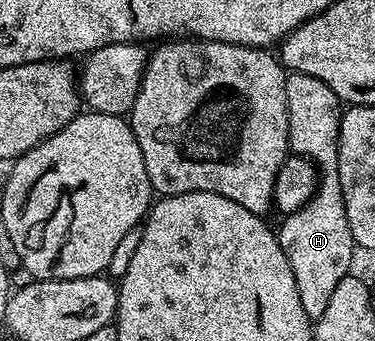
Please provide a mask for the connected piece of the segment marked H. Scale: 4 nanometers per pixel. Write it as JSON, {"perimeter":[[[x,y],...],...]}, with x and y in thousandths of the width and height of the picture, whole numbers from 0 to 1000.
{"perimeter":[[[779,214],[768,220],[763,238],[763,320],[768,323],[768,425],[787,452],[832,469],[843,499],[853,504],[853,540],[837,566],[837,578],[827,578],[827,589],[816,589],[816,601],[805,601],[805,613],[787,619],[781,630],[755,633],[757,657],[741,666],[741,698],[752,718],[752,742],[763,742],[763,754],[773,765],[773,789],[784,801],[784,824],[795,836],[795,871],[805,883],[805,906],[816,906],[816,918],[837,941],[848,930],[859,930],[859,918],[869,918],[869,894],[880,883],[891,848],[901,839],[901,824],[912,824],[912,812],[923,812],[941,792],[939,783],[939,736],[944,739],[944,716],[939,710],[939,686],[933,683],[933,648],[923,648],[923,589],[912,578],[912,531],[901,519],[901,425],[907,422],[907,340],[912,334],[912,296],[891,273],[891,261],[880,261],[880,249],[869,249],[869,238],[848,238],[848,226],[827,226],[816,214]]]}

